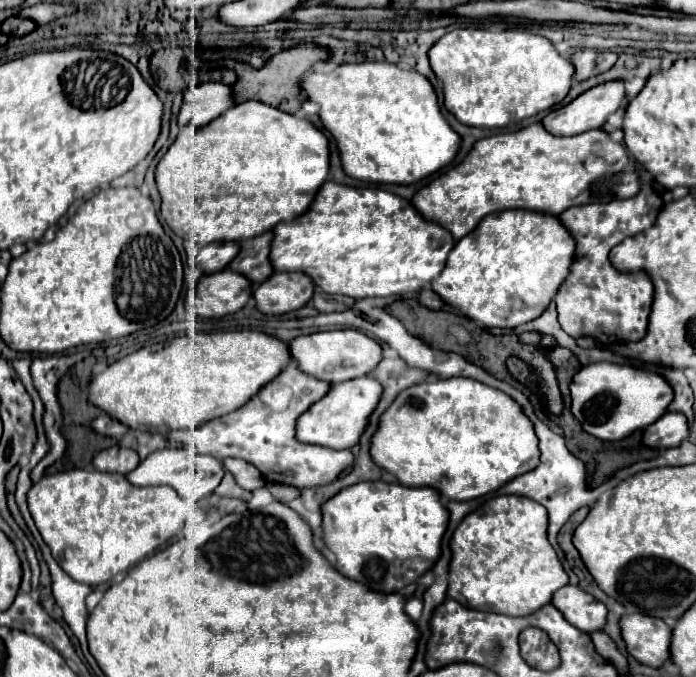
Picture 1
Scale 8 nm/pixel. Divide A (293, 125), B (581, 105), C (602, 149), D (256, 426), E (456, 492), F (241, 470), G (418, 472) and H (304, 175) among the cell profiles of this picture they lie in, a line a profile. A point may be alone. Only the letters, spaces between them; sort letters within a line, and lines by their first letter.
A H
B
C
D
E G
F

